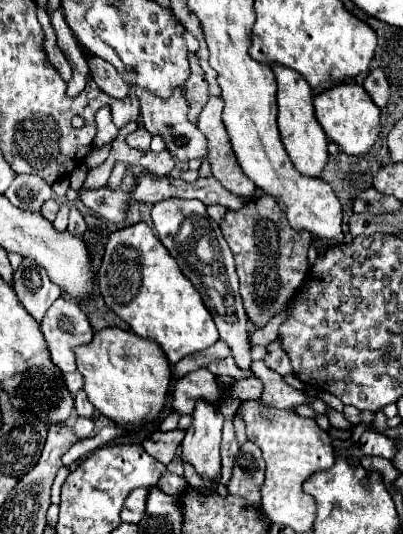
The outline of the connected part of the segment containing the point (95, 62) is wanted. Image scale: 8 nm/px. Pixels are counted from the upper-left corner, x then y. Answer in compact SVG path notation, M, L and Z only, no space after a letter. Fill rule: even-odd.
M85 52L85 60L87 60L87 66L89 66L89 72L93 76L93 80L97 82L97 86L109 94L109 96L115 96L115 98L125 98L127 92L129 92L129 84L119 76L119 72L103 58L91 54L91 52Z

